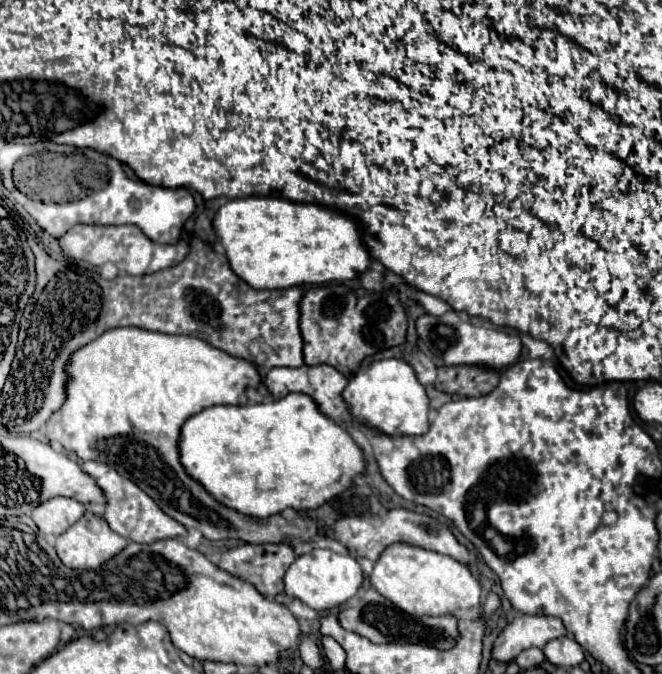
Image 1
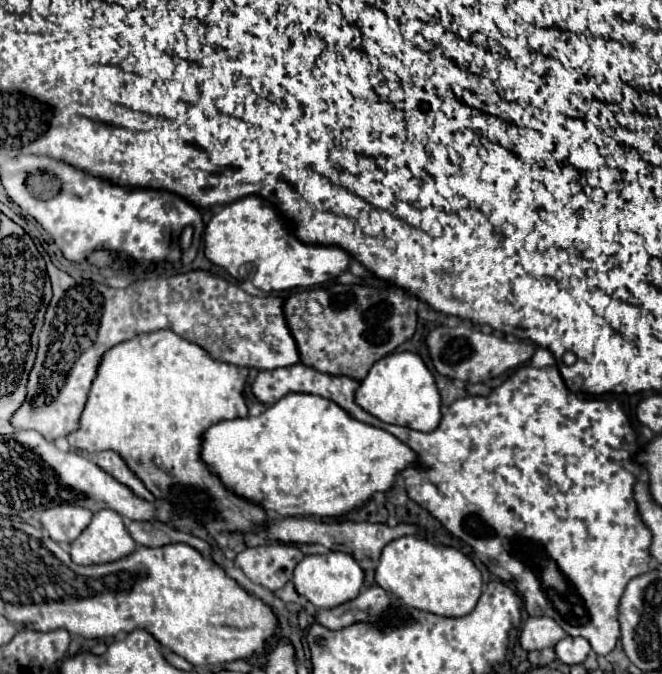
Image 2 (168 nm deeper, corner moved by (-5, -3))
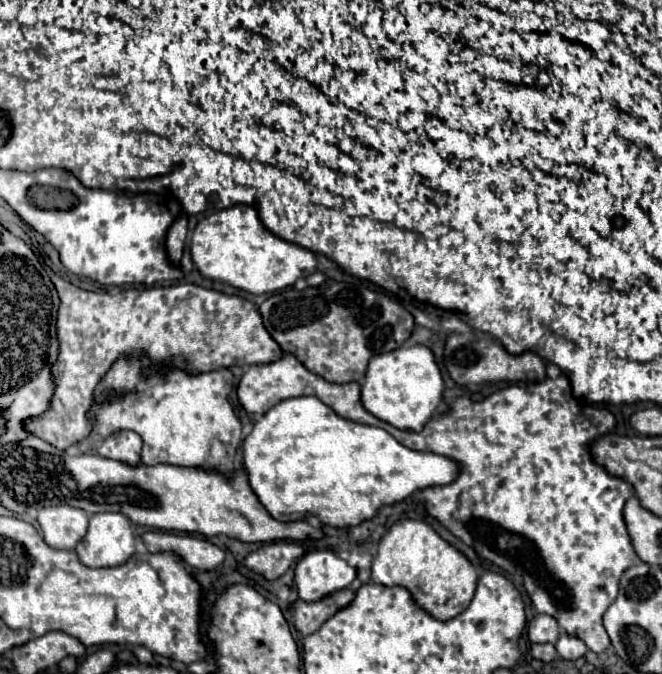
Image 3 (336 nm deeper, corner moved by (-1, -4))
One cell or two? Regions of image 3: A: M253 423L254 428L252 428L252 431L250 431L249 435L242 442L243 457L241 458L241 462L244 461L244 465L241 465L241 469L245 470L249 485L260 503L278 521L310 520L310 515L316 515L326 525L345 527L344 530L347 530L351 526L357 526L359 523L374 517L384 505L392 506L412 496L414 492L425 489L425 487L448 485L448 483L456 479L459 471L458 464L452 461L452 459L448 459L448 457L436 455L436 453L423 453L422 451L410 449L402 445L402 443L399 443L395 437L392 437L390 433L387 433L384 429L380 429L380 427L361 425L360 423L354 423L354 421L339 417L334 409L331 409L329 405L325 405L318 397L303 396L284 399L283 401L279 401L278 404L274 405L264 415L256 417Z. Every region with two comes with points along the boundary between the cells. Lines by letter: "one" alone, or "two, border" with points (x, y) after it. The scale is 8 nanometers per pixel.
A: one

